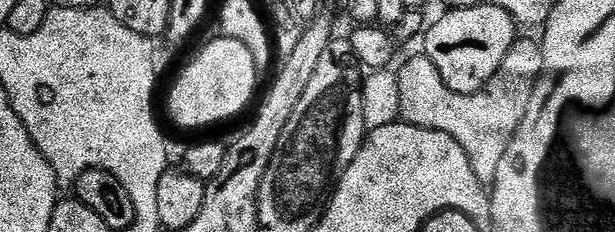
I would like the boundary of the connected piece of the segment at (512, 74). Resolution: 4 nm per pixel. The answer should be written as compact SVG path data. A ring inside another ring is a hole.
M517 39L505 55L505 63L489 79L489 83L479 93L458 93L441 79L441 71L425 55L407 61L399 77L394 68L376 69L363 78L363 110L365 127L368 131L389 127L402 118L406 124L436 129L449 139L453 139L465 151L473 167L473 175L485 186L494 186L497 167L505 159L505 151L513 135L529 111L529 101L533 99L535 84L543 71L543 47L538 40Z

